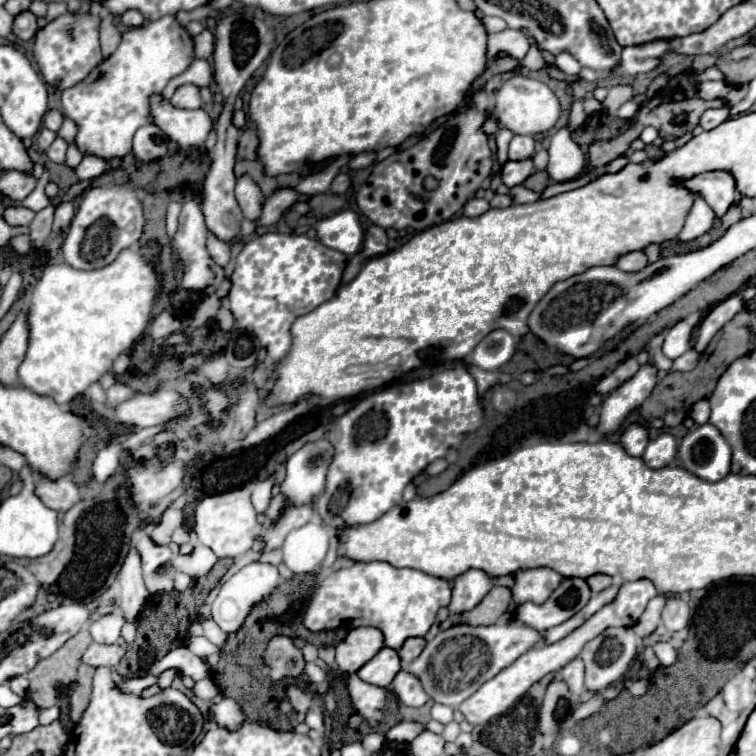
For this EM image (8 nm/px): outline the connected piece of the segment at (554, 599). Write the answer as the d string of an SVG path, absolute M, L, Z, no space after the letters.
M564 579L560 587L548 597L546 603L522 603L514 609L508 609L502 619L510 621L516 619L518 623L526 627L534 627L536 631L546 631L550 627L556 627L564 621L568 621L572 615L576 615L590 599L590 587L584 579Z

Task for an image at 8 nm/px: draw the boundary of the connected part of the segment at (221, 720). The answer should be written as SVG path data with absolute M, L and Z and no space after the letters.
M220 701L212 707L214 721L226 729L236 729L242 721L246 721L246 715L242 713L242 707L236 701Z

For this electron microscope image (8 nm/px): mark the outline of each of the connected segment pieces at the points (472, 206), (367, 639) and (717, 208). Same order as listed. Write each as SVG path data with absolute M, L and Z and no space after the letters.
M472 197L466 207L464 207L464 215L466 217L478 217L482 213L486 213L490 209L490 203L486 199L478 199L478 197Z
M356 627L336 647L336 663L342 673L352 675L384 647L384 635L376 627Z
M708 171L674 183L686 187L692 195L700 195L712 207L716 217L722 217L728 207L738 201L736 179L730 175L730 171Z

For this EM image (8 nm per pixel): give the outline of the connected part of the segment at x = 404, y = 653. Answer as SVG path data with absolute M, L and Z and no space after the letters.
M420 637L406 639L406 643L400 647L398 655L400 655L400 659L402 659L404 663L410 663L410 661L414 661L414 659L422 653L422 647L424 647L424 645L426 645L426 641L420 639Z

